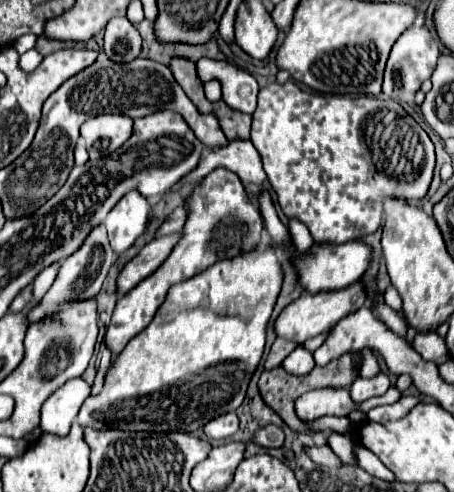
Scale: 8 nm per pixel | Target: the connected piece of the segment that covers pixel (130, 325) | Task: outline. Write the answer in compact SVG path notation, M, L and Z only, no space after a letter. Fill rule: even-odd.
M216 169L212 171L192 193L188 201L188 221L184 225L184 237L180 243L174 247L166 263L152 273L152 277L146 277L142 283L138 283L134 289L130 289L126 295L122 295L116 303L116 309L112 313L112 321L106 331L106 347L112 353L112 359L122 353L126 343L138 335L150 321L154 319L158 307L166 299L166 293L172 285L186 281L204 269L212 267L220 259L232 259L234 255L240 255L246 249L254 249L260 243L260 235L264 229L264 221L260 211L250 203L250 197L246 195L238 175L230 173L228 169ZM228 229L240 229L242 241L222 241L228 239Z

